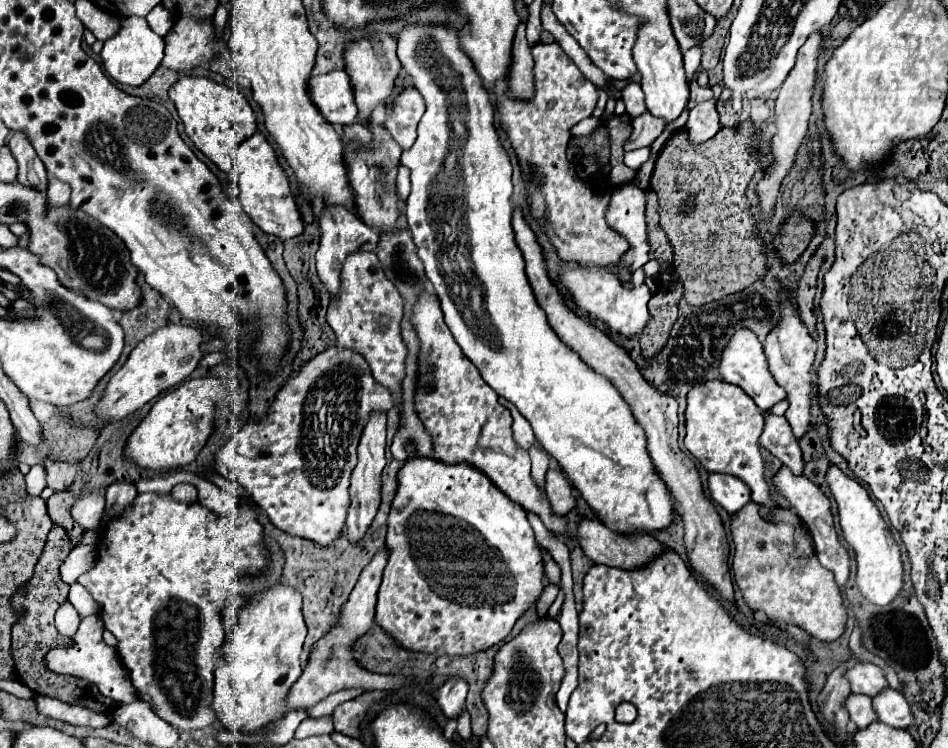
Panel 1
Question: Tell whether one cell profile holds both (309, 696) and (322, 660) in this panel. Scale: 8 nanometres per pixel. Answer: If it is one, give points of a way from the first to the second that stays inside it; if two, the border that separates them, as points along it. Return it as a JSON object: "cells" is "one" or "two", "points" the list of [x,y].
{"cells":"one","points":[[305,677]]}

